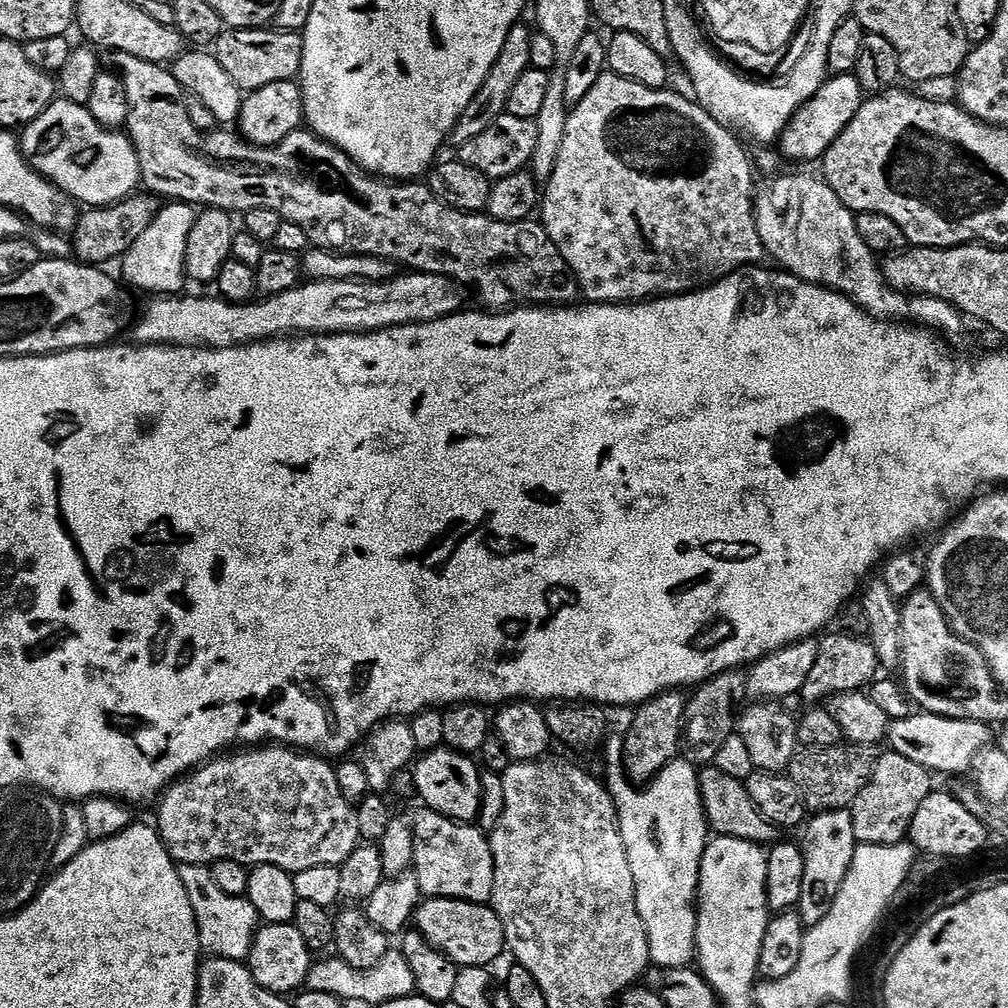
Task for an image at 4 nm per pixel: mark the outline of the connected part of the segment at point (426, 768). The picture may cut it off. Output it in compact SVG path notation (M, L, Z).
M447 746L425 751L411 769L416 783L416 795L420 800L424 799L423 807L457 822L475 821L479 817L482 800L481 769L476 768L472 760L475 759L471 755L456 752Z

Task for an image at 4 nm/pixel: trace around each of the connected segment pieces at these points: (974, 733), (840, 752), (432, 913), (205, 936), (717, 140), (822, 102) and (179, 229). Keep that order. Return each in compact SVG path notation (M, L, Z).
M921 711L901 720L891 721L886 744L891 751L902 754L902 758L910 758L910 762L918 762L918 766L933 774L964 771L967 773L972 767L974 756L993 739L994 732L990 729L988 724L980 724L977 720L955 720Z
M842 742L838 746L826 746L826 750L800 748L794 754L786 774L798 786L804 807L809 813L837 812L839 808L851 809L854 798L866 786L872 768L876 765L877 749L873 745Z
M428 898L416 909L414 928L457 966L487 969L506 952L504 927L498 914L488 904Z
M199 864L179 865L180 877L186 886L186 894L194 906L196 925L200 935L200 947L209 957L221 960L247 961L261 918L254 906L243 896L227 896L218 890L211 867Z
M605 71L604 76L594 82L590 94L586 94L586 98L582 98L582 102L578 102L569 111L566 134L562 134L562 150L558 150L554 170L543 185L538 216L546 234L550 234L550 242L558 246L562 258L566 258L569 270L576 275L576 282L585 301L597 304L634 304L642 300L683 294L715 284L739 268L759 265L763 261L760 259L766 256L756 225L754 188L752 192L754 164L753 161L752 164L748 161L748 152L740 145L741 137L733 129L717 122L695 99L688 97L687 100L672 91L668 88L647 88Z
M855 74L832 76L825 80L823 86L813 91L812 97L792 115L790 122L784 127L784 133L778 141L779 155L783 159L785 156L788 160L797 160L800 164L808 164L811 160L823 161L842 130L850 126L854 114L858 114L865 99L866 93Z
M168 202L161 207L160 213L146 226L146 231L138 237L138 242L122 257L125 285L133 284L148 294L180 294L185 291L186 246L190 230L196 225L197 209L189 203Z

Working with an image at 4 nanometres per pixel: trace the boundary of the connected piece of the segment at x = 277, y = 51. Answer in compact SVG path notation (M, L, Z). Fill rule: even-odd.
M265 26L262 28L225 30L215 42L214 55L218 63L222 66L222 70L226 70L226 74L230 74L230 78L234 78L234 82L240 88L241 93L247 94L258 90L262 86L270 86L270 82L296 80L300 75L303 49L304 38L300 32L282 32Z

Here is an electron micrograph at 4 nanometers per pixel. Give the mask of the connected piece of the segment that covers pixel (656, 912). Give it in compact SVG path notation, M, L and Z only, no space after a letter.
M616 747L608 752L608 765L604 772L608 775L608 793L616 802L616 817L620 823L622 842L626 846L626 858L630 862L630 874L634 874L636 905L646 926L650 961L658 968L687 968L693 963L696 954L696 906L700 891L700 867L704 849L710 843L710 829L699 790L698 768L683 758L677 758L671 760L653 780L636 787L630 783L622 767L621 749Z

